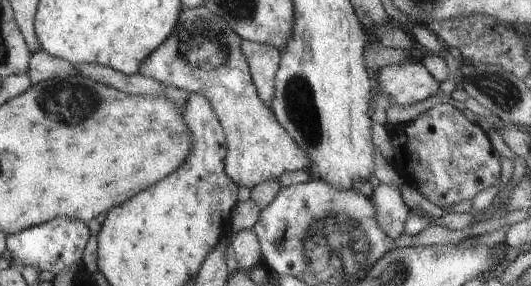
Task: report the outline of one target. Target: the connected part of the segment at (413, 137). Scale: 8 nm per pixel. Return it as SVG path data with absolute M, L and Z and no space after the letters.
M437 104L415 119L397 123L388 131L388 135L393 147L393 168L405 178L407 185L416 188L423 197L441 208L462 200L472 200L500 178L501 153L497 152L488 134L477 123L467 120L461 110L450 104Z

